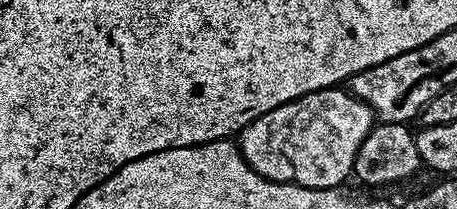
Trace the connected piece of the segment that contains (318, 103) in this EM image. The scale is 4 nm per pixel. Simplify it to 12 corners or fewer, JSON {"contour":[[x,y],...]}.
{"contour":[[318,90],[237,135],[253,172],[334,190],[377,119]]}

